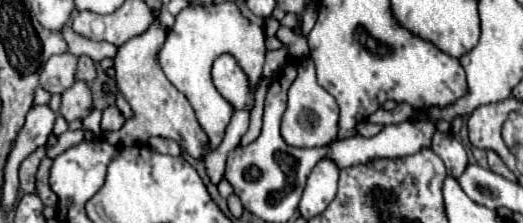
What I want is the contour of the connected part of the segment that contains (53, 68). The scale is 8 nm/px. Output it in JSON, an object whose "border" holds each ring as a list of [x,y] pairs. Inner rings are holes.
{"border":[[[70,52],[52,56],[40,74],[40,86],[52,94],[66,92],[76,82],[76,64],[78,56]]]}

